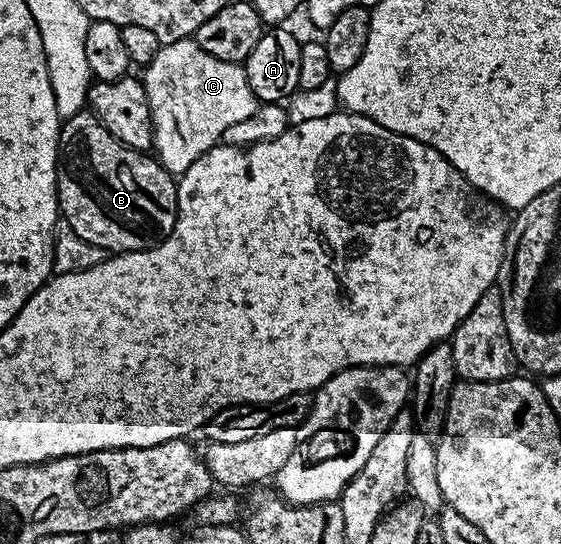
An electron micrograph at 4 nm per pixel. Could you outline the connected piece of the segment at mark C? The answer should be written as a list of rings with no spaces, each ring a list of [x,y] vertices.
[[[192,37],[164,43],[155,60],[151,60],[151,64],[144,67],[143,81],[147,92],[147,104],[151,108],[152,149],[161,167],[174,176],[185,174],[187,168],[191,168],[191,164],[199,160],[199,156],[203,156],[211,147],[221,142],[223,132],[227,132],[231,124],[247,120],[247,116],[254,114],[259,105],[245,75],[244,65],[207,56],[207,52],[203,52],[203,48],[199,48],[199,44]]]

